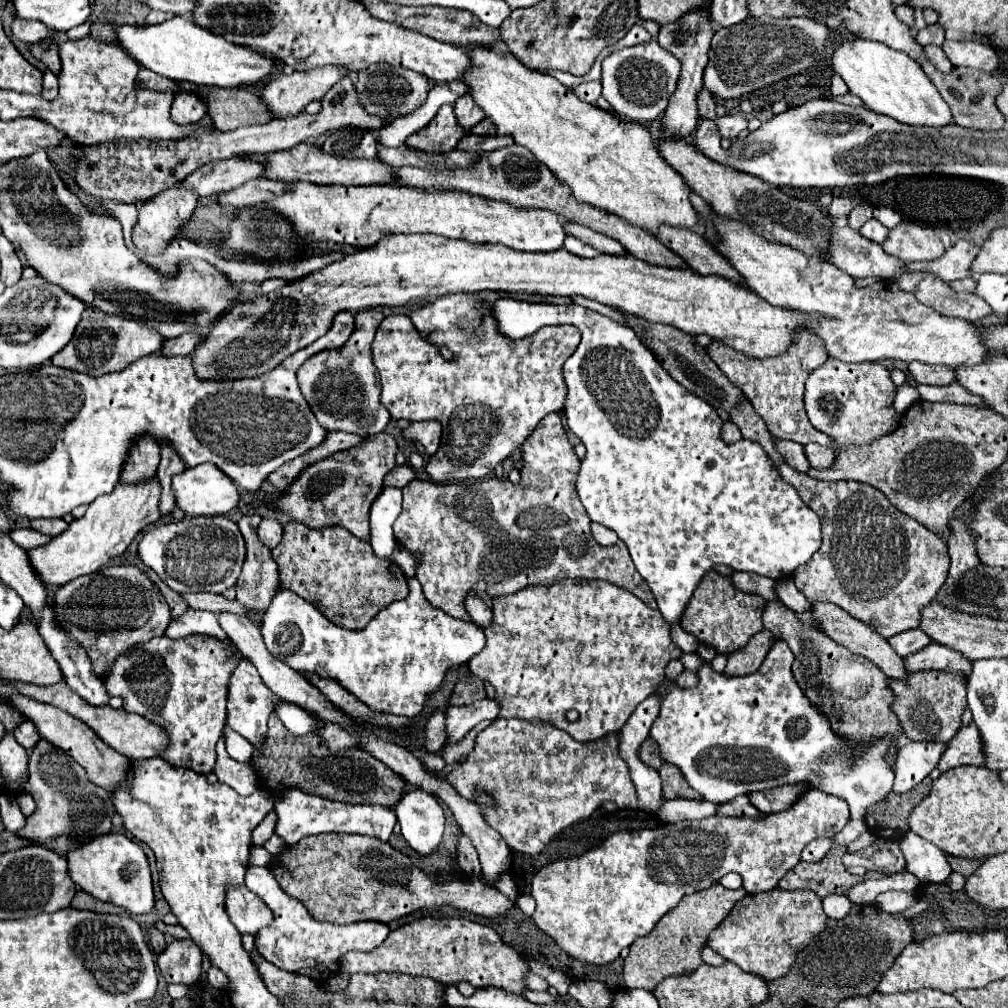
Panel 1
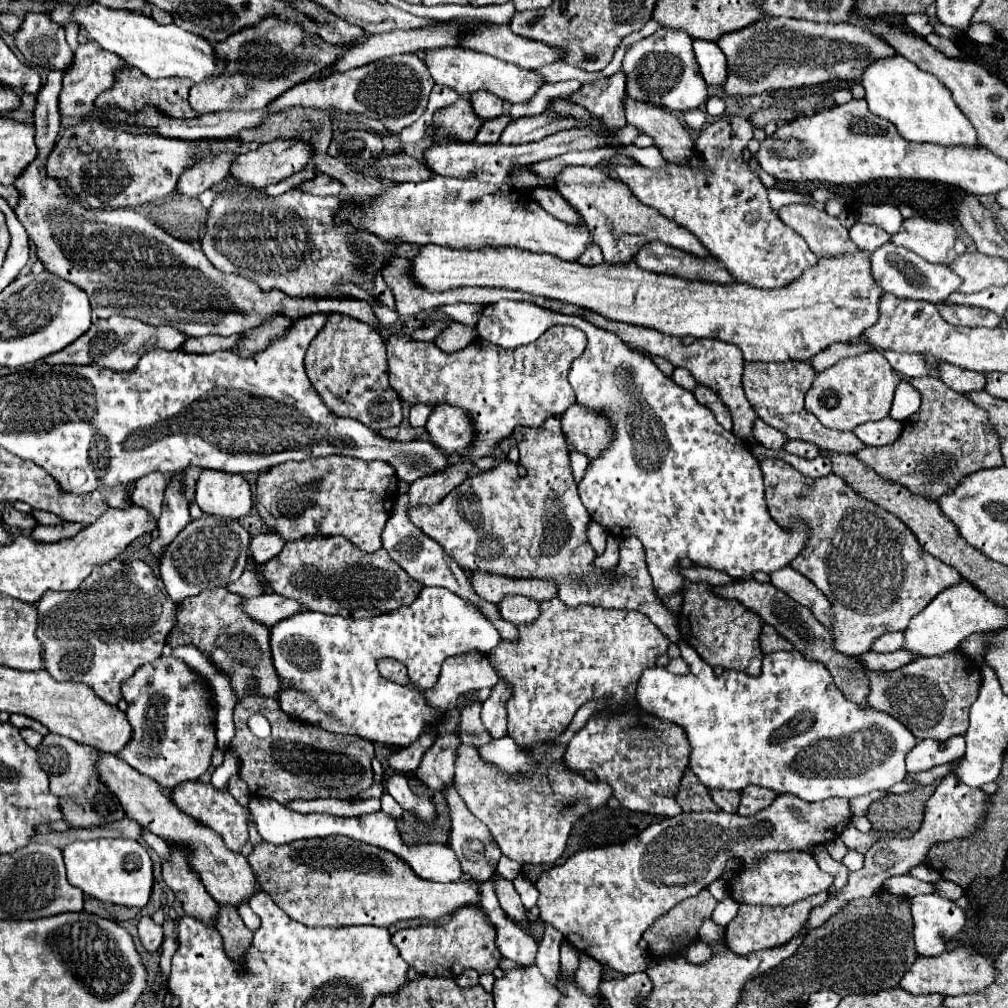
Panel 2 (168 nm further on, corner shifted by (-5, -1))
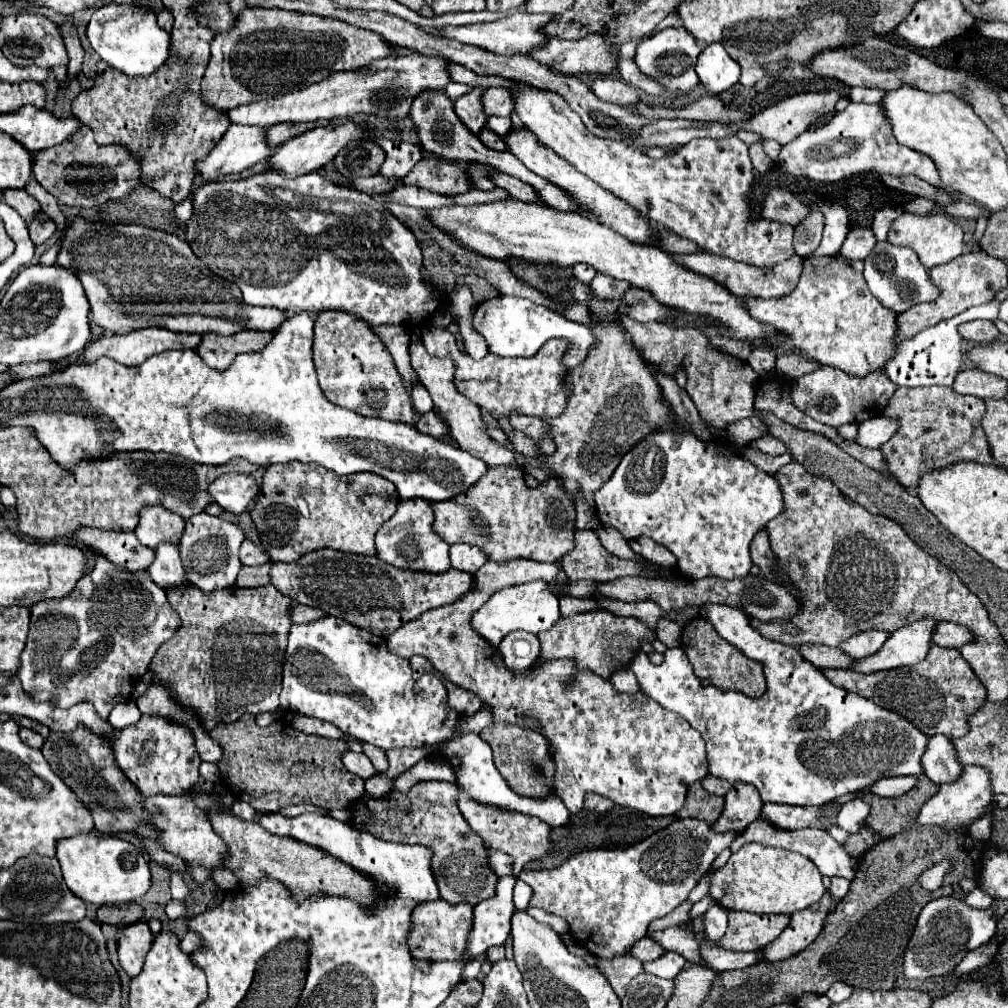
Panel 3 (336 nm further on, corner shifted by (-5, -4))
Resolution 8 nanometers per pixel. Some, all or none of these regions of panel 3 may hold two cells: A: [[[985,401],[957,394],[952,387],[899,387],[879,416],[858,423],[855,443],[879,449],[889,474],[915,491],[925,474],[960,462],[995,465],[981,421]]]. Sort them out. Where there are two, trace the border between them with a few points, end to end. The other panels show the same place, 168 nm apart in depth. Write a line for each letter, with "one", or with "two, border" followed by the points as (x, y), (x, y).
A: two, border (881, 414), (893, 417), (899, 423), (899, 427), (893, 436), (879, 449)

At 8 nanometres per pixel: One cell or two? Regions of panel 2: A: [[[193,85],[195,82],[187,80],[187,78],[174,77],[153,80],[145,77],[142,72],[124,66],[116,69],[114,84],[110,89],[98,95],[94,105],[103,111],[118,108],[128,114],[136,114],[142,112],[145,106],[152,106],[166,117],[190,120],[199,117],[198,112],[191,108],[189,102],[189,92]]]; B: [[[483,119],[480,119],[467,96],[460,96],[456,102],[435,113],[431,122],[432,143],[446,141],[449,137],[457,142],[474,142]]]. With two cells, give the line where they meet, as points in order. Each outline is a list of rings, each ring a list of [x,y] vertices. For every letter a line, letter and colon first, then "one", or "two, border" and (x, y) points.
A: one
B: one

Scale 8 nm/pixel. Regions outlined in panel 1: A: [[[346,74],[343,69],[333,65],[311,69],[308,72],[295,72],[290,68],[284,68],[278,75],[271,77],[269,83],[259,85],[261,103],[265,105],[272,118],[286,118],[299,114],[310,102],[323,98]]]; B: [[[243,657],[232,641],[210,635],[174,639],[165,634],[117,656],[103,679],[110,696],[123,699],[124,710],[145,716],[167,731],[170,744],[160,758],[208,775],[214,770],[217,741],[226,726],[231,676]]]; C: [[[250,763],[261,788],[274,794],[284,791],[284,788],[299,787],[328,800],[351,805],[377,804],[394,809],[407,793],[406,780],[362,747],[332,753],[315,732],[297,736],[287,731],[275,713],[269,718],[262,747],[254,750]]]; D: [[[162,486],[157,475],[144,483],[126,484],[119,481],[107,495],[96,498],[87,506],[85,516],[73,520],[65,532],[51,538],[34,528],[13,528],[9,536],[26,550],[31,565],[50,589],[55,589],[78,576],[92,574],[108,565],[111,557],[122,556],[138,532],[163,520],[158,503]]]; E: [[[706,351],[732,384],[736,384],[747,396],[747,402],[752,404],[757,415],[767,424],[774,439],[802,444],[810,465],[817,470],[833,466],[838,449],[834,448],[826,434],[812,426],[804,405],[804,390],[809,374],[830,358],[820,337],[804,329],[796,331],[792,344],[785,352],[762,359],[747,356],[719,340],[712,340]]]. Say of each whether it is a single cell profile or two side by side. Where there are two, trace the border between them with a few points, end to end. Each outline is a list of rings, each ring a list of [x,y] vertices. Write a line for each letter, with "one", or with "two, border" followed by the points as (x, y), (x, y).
A: one
B: one
C: one
D: two, border (51, 538), (45, 545), (34, 547), (27, 552)
E: two, border (803, 446), (809, 442), (832, 446)

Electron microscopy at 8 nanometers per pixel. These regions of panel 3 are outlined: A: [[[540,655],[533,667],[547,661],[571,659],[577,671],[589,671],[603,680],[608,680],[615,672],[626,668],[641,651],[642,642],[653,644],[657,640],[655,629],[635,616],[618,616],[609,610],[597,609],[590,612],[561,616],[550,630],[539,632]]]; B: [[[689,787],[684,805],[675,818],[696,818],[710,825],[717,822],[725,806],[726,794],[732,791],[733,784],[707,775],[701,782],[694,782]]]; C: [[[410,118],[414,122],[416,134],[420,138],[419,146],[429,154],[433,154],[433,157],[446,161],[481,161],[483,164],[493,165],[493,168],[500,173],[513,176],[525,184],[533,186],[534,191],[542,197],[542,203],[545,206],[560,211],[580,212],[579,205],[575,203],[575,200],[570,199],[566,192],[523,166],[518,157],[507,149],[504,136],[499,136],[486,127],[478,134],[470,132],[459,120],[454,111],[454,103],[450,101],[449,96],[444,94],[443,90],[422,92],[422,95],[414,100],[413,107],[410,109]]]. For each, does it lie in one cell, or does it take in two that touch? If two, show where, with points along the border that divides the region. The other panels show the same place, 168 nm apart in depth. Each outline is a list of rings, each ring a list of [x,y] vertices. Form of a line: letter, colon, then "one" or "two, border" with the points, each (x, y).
A: one
B: two, border (701, 782), (701, 785), (708, 792), (724, 797)
C: two, border (477, 134), (477, 137), (487, 147), (494, 150), (507, 149)

